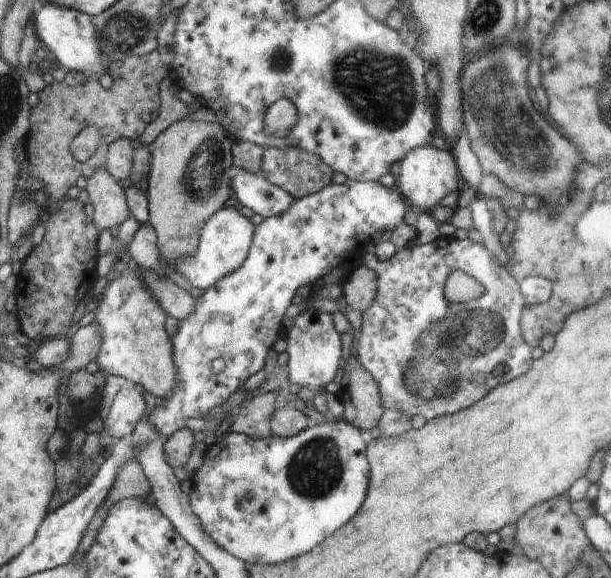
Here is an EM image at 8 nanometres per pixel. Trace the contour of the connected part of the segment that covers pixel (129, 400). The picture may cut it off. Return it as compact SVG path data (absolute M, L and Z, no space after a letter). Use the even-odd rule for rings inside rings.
M132 381L124 384L117 394L106 422L99 421L114 438L130 439L141 420L148 414L144 390Z

